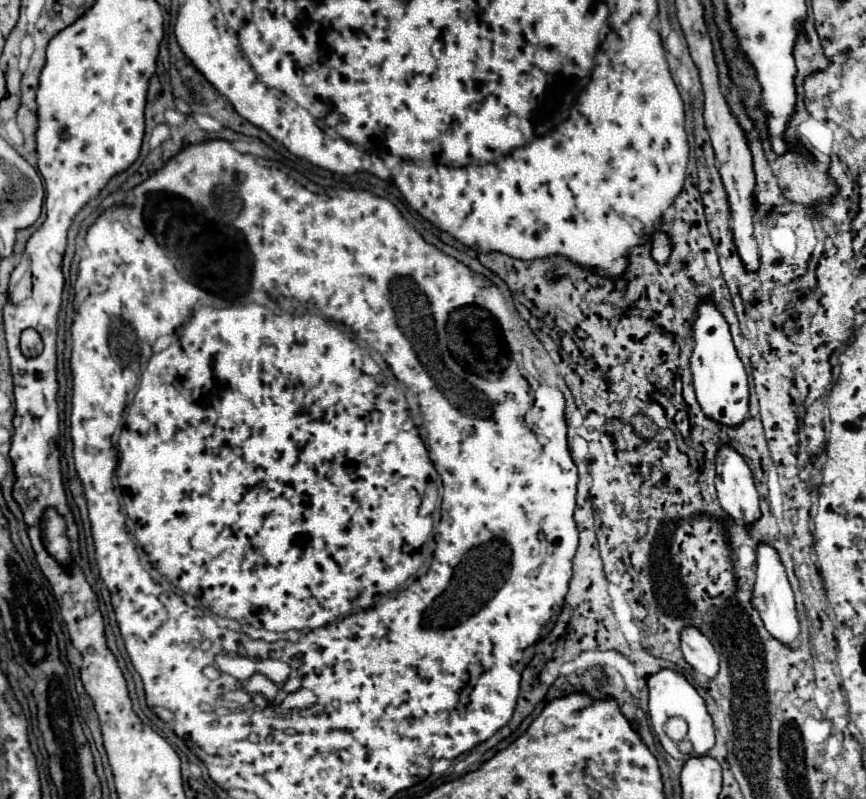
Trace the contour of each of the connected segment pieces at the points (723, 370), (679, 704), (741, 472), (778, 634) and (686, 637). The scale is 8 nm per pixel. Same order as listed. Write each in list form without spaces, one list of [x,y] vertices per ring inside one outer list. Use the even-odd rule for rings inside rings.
[[[710,300],[698,306],[698,318],[694,322],[694,350],[690,358],[690,370],[694,376],[696,400],[702,412],[718,424],[740,426],[748,416],[748,398],[750,398],[748,376],[740,358],[736,356],[736,348],[732,344],[726,320]]]
[[[662,670],[654,676],[650,676],[648,680],[648,688],[650,688],[650,720],[652,720],[652,726],[654,726],[654,732],[660,740],[660,744],[664,746],[664,750],[674,756],[678,760],[686,760],[686,756],[681,758],[681,752],[678,750],[678,746],[674,744],[674,740],[670,740],[664,732],[664,726],[670,718],[674,716],[680,716],[688,722],[688,740],[692,742],[694,746],[694,752],[698,752],[698,756],[706,754],[710,748],[715,744],[715,729],[712,726],[712,718],[708,716],[708,710],[706,710],[706,702],[700,698],[700,694],[694,690],[694,686],[676,670]]]
[[[722,446],[722,450],[718,452],[718,460],[716,460],[716,490],[718,490],[720,506],[724,508],[724,512],[732,520],[742,520],[746,526],[752,526],[754,522],[760,520],[758,492],[756,492],[750,468],[748,468],[746,460],[730,446]]]
[[[766,544],[758,546],[758,578],[756,578],[756,586],[754,586],[752,606],[760,612],[760,618],[774,640],[778,640],[784,646],[794,646],[794,642],[798,640],[798,634],[800,634],[794,594],[792,594],[792,588],[786,578],[778,552]]]
[[[684,628],[682,632],[682,654],[684,660],[706,678],[716,678],[718,674],[718,654],[710,640],[698,628]]]

